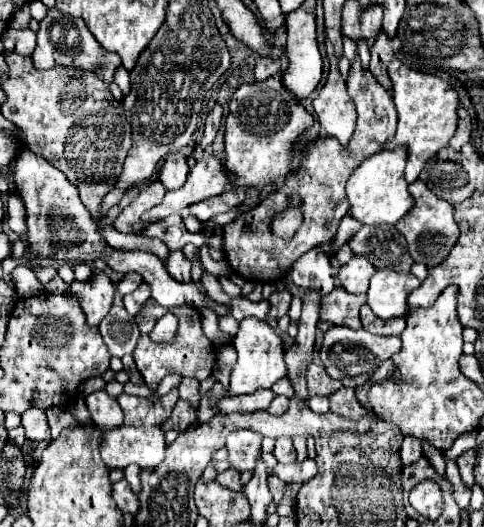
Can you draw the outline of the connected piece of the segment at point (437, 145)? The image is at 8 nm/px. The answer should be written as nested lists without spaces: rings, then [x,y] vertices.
[[[393,59],[389,63],[387,71],[389,71],[391,83],[393,83],[393,87],[391,87],[393,103],[395,103],[397,115],[399,115],[397,133],[387,147],[397,147],[397,145],[407,147],[405,179],[407,179],[407,183],[413,183],[419,177],[425,161],[429,157],[433,157],[439,149],[449,145],[449,139],[453,137],[453,133],[457,129],[459,97],[451,83],[443,81],[441,77],[409,69],[407,65],[399,63],[397,59]]]

